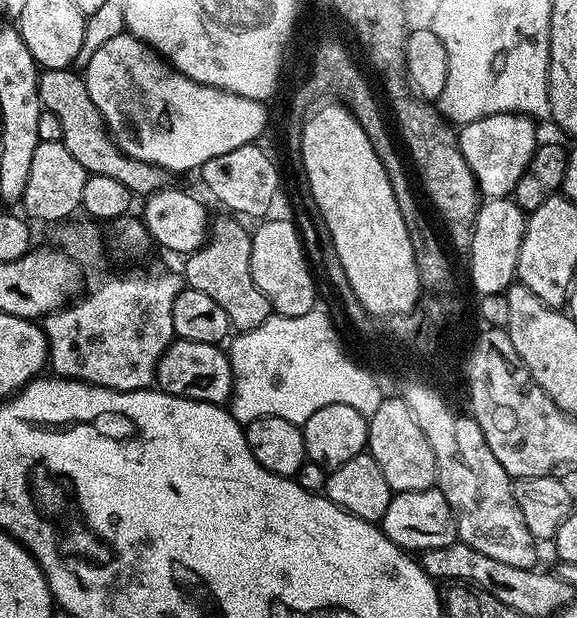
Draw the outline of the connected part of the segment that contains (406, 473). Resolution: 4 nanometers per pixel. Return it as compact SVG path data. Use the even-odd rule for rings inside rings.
M389 395L368 421L368 446L366 451L372 455L374 462L382 469L386 482L393 493L426 490L436 484L436 459L426 434L412 417L408 403L399 395Z

